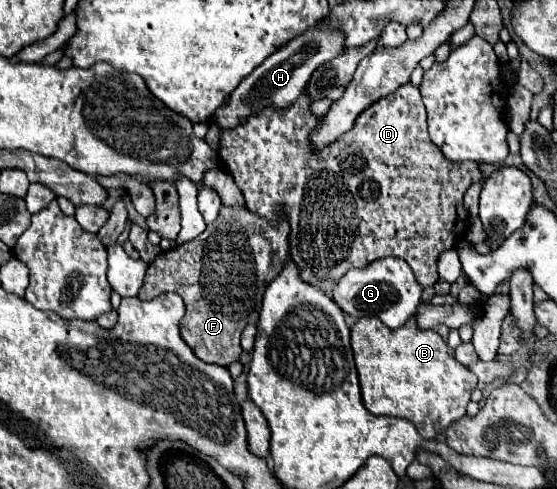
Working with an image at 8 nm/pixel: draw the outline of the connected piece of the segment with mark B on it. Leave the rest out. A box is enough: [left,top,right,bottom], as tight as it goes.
[351,318,477,440]

